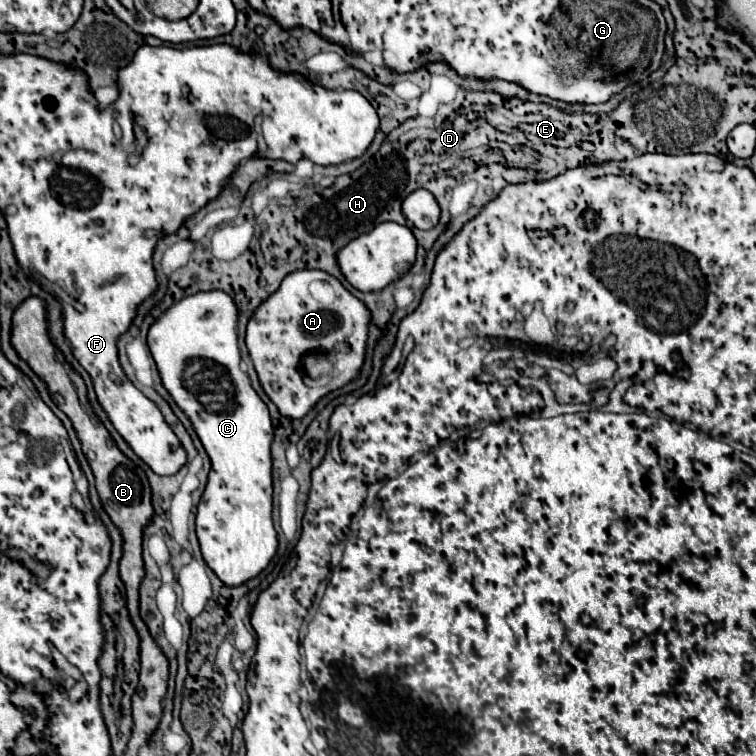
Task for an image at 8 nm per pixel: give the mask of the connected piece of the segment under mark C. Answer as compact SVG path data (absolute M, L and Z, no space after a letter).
M211 290L211 292L197 292L193 296L187 296L179 302L175 302L151 328L149 328L149 336L147 336L147 344L149 350L157 362L163 386L169 390L169 394L175 398L175 402L179 404L179 408L191 418L195 432L199 434L209 458L211 458L211 472L209 472L209 482L207 488L201 496L201 502L197 506L197 538L201 544L201 552L203 552L203 560L207 562L207 566L219 576L219 580L227 586L239 586L251 578L255 578L263 568L267 568L267 564L271 562L271 558L277 552L277 532L273 528L273 520L271 520L271 508L273 508L273 486L271 486L271 442L273 442L273 424L271 424L271 416L269 416L269 408L267 404L259 398L259 394L253 390L249 376L241 370L241 354L239 354L239 346L237 346L237 320L239 320L239 310L233 302L233 298L223 292L223 290Z

